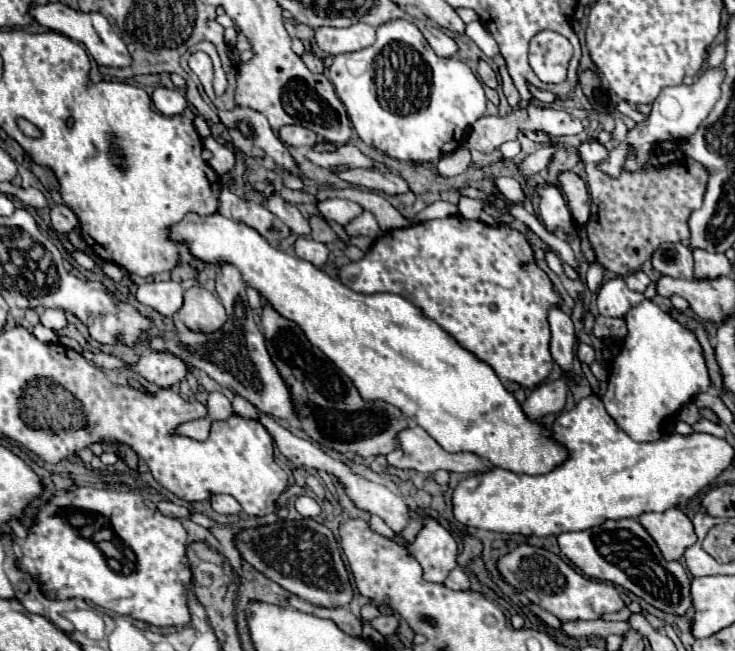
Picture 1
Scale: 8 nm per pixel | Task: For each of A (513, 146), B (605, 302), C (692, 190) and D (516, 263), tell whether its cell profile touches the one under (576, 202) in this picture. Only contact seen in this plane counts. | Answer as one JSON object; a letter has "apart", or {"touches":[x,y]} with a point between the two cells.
{"A":"apart","B":"apart","C":{"touches":[589,201]},"D":"apart"}

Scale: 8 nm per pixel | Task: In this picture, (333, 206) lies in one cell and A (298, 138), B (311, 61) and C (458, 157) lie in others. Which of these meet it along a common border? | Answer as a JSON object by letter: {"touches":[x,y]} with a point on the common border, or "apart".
{"A":"apart","B":"apart","C":"apart"}

